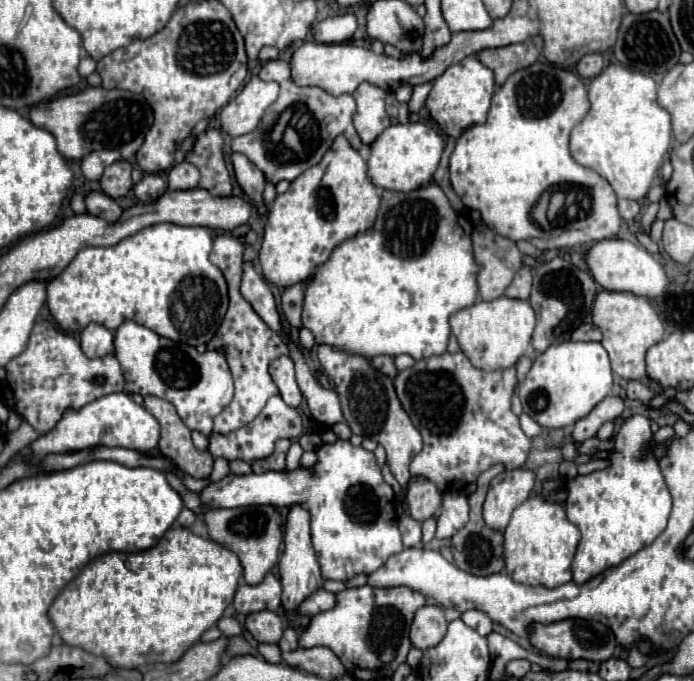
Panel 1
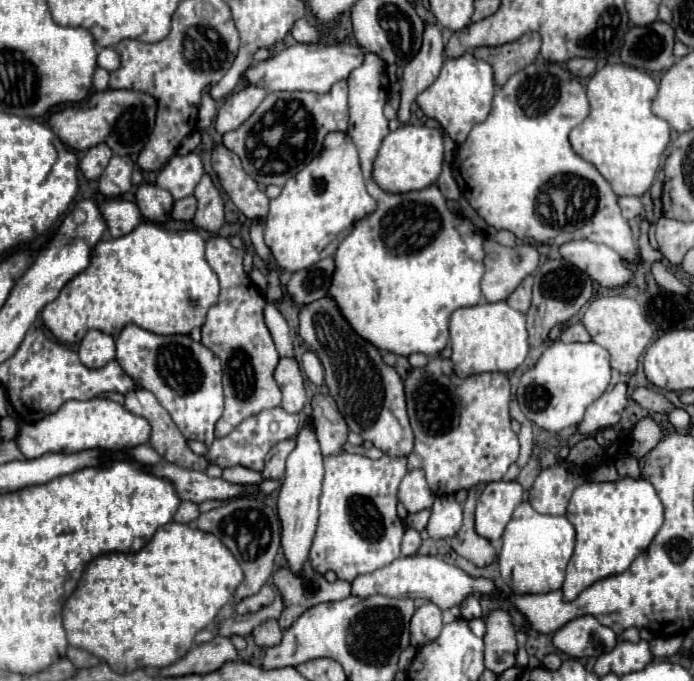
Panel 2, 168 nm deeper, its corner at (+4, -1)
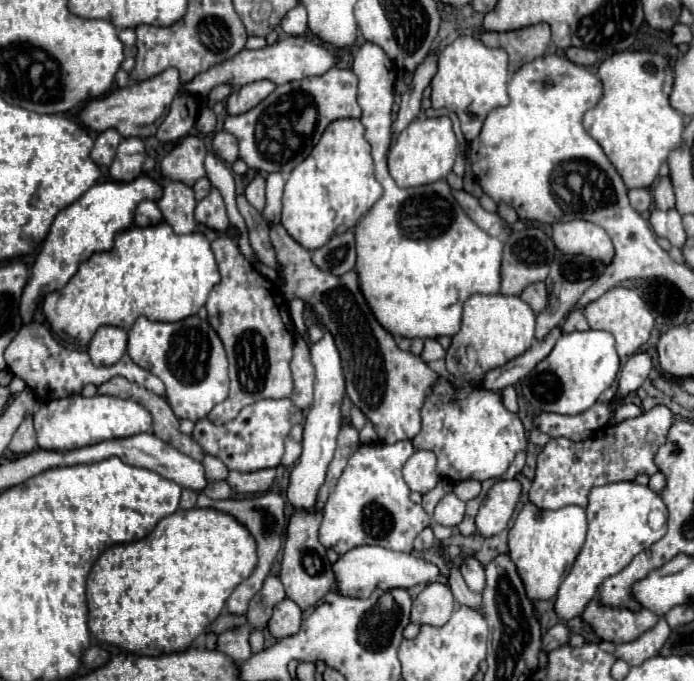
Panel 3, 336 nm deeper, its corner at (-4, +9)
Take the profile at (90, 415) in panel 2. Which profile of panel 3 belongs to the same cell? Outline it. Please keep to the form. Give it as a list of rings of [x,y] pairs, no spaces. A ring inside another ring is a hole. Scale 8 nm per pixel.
[[[72,394],[68,398],[50,400],[34,414],[34,428],[38,434],[38,446],[44,450],[74,450],[92,446],[112,438],[128,438],[134,434],[152,430],[150,412],[134,400],[124,400],[118,396],[102,396],[96,394],[92,398],[84,398],[80,394]]]

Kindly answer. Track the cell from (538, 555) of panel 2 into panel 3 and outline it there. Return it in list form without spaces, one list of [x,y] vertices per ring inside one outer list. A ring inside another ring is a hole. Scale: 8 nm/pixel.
[[[526,502],[514,526],[508,532],[510,558],[526,586],[530,600],[550,600],[556,596],[558,586],[566,572],[572,568],[580,548],[586,540],[586,512],[580,506],[564,506],[560,510],[540,510]]]

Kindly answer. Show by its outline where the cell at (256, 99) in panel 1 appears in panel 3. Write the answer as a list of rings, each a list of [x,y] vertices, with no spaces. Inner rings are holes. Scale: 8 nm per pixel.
[[[258,80],[258,82],[246,84],[242,88],[234,88],[226,100],[228,114],[236,116],[236,114],[244,114],[246,110],[252,110],[254,106],[258,106],[258,102],[262,102],[266,96],[270,96],[274,92],[274,88],[276,88],[276,84],[270,80]]]

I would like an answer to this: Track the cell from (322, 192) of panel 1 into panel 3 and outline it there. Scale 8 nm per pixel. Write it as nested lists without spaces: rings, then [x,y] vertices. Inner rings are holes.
[[[356,118],[334,120],[324,130],[308,158],[298,164],[286,180],[282,196],[282,226],[296,242],[308,250],[316,250],[318,246],[324,246],[330,236],[354,228],[380,196],[382,186],[374,178],[370,144],[364,138],[362,122]]]

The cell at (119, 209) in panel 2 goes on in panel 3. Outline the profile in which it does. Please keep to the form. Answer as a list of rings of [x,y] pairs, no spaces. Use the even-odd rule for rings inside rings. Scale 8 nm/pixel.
[[[144,200],[144,202],[138,204],[138,208],[136,208],[136,220],[134,220],[136,226],[154,226],[154,224],[160,224],[162,220],[164,220],[164,216],[158,210],[156,202]]]

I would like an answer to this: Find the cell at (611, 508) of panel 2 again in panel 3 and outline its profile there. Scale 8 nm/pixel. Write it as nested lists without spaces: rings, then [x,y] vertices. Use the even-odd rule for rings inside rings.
[[[614,482],[596,486],[588,496],[588,536],[582,546],[572,570],[562,580],[554,608],[560,620],[570,620],[580,616],[590,600],[598,596],[600,584],[618,574],[630,560],[642,550],[650,548],[666,534],[668,510],[658,494],[650,486],[640,486],[636,482]]]

